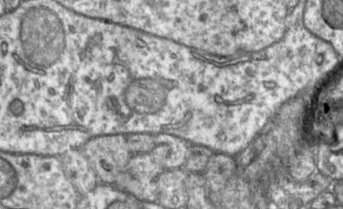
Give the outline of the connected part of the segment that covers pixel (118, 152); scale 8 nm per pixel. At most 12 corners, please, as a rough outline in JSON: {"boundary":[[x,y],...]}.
{"boundary":[[124,134],[99,135],[80,150],[100,183],[132,157]]}

